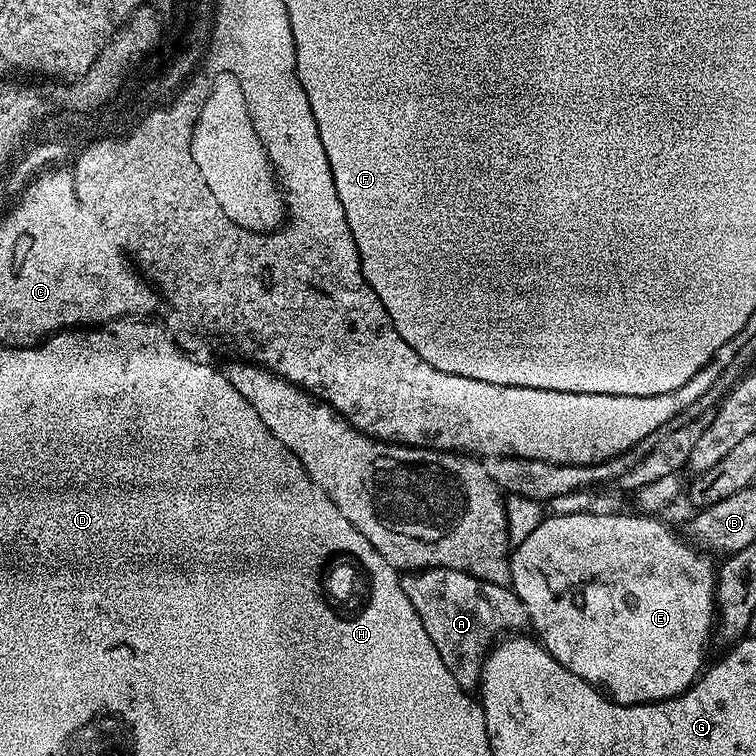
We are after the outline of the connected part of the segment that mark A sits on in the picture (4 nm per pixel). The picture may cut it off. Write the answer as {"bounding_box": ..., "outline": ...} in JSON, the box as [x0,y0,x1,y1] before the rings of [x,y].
{"bounding_box":[400,568,534,690],"outline":[[[421,568],[409,576],[412,577],[401,579],[400,588],[406,594],[408,604],[414,606],[418,618],[422,618],[422,626],[426,626],[426,634],[430,634],[430,642],[436,647],[438,654],[442,654],[442,662],[446,662],[446,666],[454,674],[458,686],[472,690],[479,685],[480,671],[484,668],[486,653],[493,641],[497,639],[495,636],[503,628],[508,628],[508,636],[500,636],[498,643],[509,650],[515,649],[515,644],[516,647],[523,649],[534,639],[530,614],[526,614],[526,606],[522,606],[522,602],[511,587],[470,578],[466,574],[453,570],[441,572],[437,568]]]}

